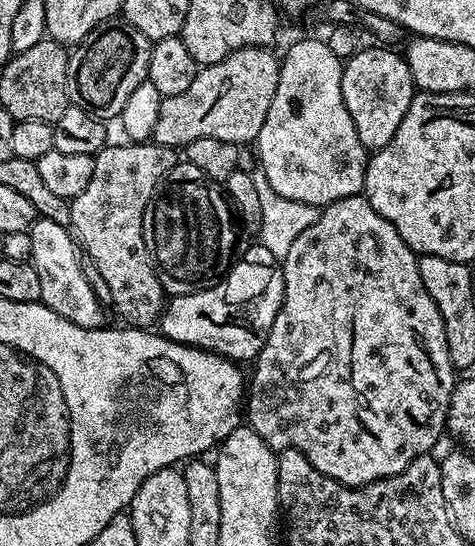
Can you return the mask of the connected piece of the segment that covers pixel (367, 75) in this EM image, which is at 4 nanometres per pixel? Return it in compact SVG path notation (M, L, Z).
M388 47L373 48L357 48L343 62L342 71L342 99L346 103L346 111L350 111L350 119L354 119L358 139L362 139L368 151L386 147L386 143L394 139L398 123L402 123L402 115L406 115L414 96L410 67L403 56L399 52L392 53L396 51Z

